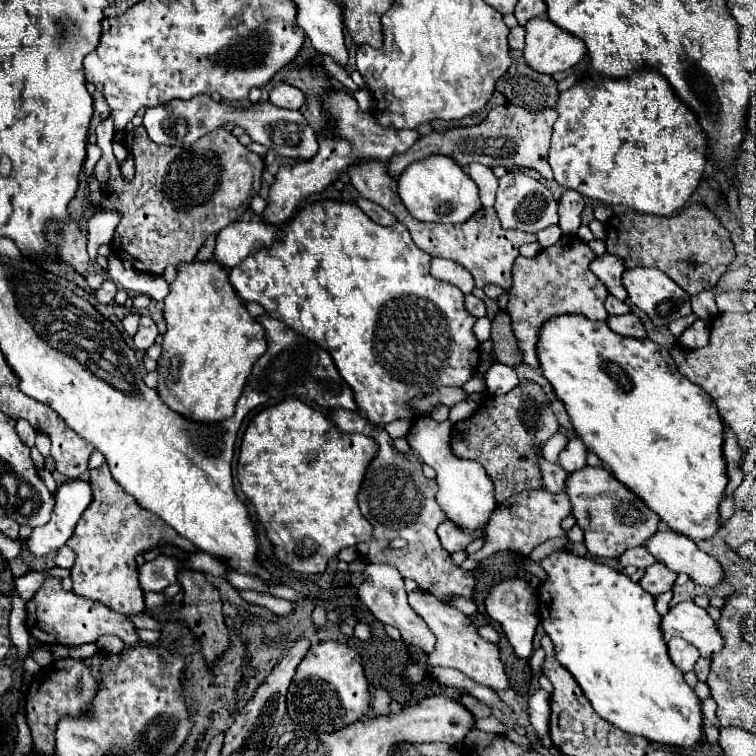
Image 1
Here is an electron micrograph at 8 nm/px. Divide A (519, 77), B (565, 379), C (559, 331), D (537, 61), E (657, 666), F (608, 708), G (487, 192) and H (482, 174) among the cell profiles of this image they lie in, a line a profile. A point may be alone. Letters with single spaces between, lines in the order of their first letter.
A
B C
D
E F
G H

